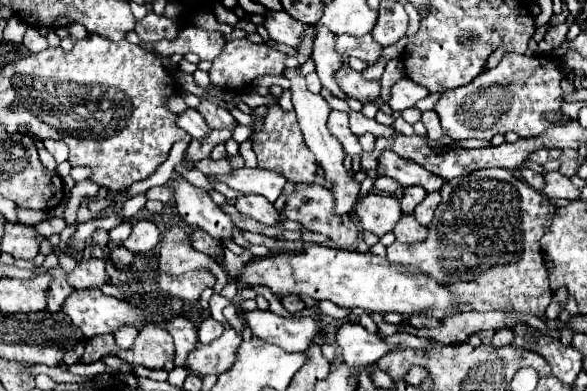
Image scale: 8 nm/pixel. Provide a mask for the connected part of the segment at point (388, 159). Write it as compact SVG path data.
M385 149L379 155L379 165L377 165L377 175L383 177L393 177L395 181L399 181L403 187L411 187L411 185L419 185L423 187L427 193L431 191L439 191L443 187L443 179L435 177L433 173L425 171L419 163L413 163L409 159L401 159L397 153Z

